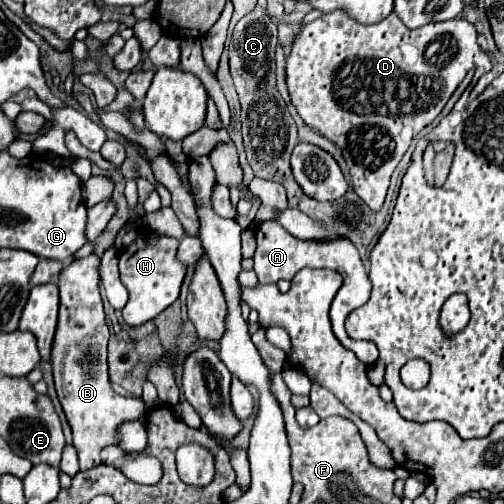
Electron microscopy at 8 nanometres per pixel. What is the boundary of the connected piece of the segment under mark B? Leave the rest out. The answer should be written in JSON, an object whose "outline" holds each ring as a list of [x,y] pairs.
{"outline":[[[93,253],[83,259],[73,259],[59,275],[59,325],[51,351],[51,365],[55,377],[55,389],[61,399],[67,421],[73,429],[73,445],[79,453],[81,469],[89,469],[101,463],[99,451],[107,445],[115,445],[115,431],[123,421],[139,419],[145,413],[141,397],[121,397],[109,385],[107,375],[107,341],[109,327],[101,301],[101,255]]]}

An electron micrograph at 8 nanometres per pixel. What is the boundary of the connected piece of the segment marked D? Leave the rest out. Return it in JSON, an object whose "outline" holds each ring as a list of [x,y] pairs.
{"outline":[[[333,11],[305,25],[297,35],[287,57],[287,89],[303,121],[341,147],[351,171],[353,189],[360,187],[354,191],[373,211],[379,211],[384,203],[393,169],[397,167],[413,139],[429,123],[435,121],[435,117],[453,95],[455,87],[469,73],[465,71],[465,55],[473,55],[471,69],[477,65],[467,89],[471,87],[472,91],[480,76],[490,70],[490,59],[482,51],[479,51],[481,55],[477,54],[476,58],[475,53],[478,51],[475,25],[465,19],[427,23],[419,29],[407,29],[395,13],[375,25],[361,25],[343,11]]]}

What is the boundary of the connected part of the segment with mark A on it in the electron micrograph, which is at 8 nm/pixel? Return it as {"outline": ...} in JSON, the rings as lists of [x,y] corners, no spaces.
{"outline":[[[263,221],[261,225],[257,225],[255,237],[257,237],[257,251],[253,255],[253,261],[255,261],[255,273],[259,277],[259,283],[277,283],[279,279],[293,279],[295,273],[301,271],[303,267],[329,267],[329,269],[335,269],[337,273],[343,275],[343,285],[334,297],[329,311],[335,337],[347,349],[351,349],[365,365],[375,363],[377,355],[379,355],[375,343],[351,339],[345,331],[345,317],[353,309],[367,303],[367,299],[371,295],[371,281],[369,281],[367,271],[361,263],[357,247],[347,237],[345,239],[343,237],[331,237],[331,239],[323,239],[323,241],[303,241],[303,239],[293,237],[289,231],[285,231],[277,221]]]}

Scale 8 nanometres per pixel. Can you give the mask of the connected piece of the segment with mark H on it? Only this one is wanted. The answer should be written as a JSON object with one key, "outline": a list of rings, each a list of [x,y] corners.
{"outline":[[[145,229],[137,231],[135,241],[119,251],[119,277],[129,291],[129,301],[123,307],[123,319],[127,325],[141,325],[145,321],[151,321],[179,297],[179,289],[185,277],[185,265],[175,257],[177,243],[179,241],[173,237]]]}

